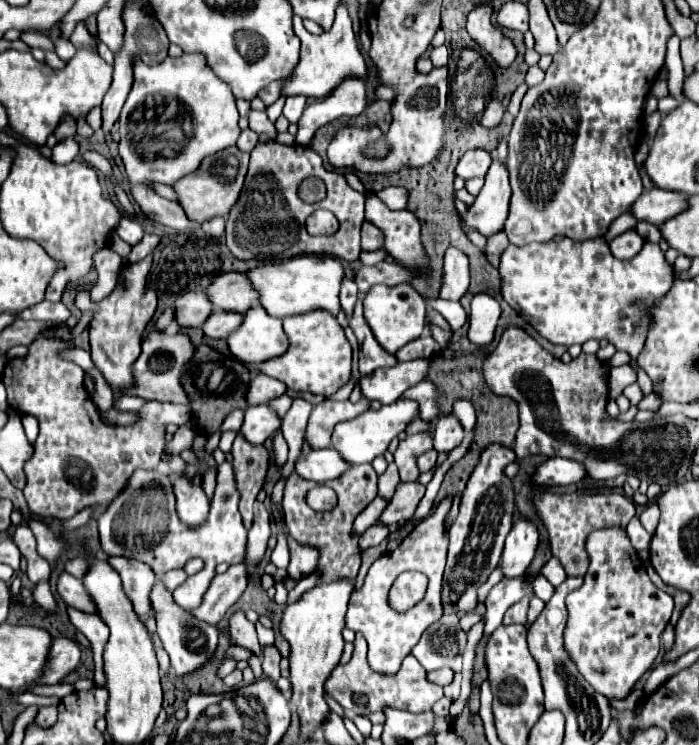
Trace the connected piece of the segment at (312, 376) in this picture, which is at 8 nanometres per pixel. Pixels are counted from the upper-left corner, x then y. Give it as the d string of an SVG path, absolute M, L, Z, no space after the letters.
M312 310L300 316L286 316L282 320L284 332L288 336L288 350L282 356L270 358L258 364L258 372L282 380L294 392L310 392L320 396L334 394L350 378L352 348L344 336L342 326L330 312Z

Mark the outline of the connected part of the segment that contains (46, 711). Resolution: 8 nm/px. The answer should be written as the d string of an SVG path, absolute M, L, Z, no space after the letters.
M48 706L48 708L40 708L36 718L32 720L34 724L40 724L42 728L48 728L56 722L56 706Z

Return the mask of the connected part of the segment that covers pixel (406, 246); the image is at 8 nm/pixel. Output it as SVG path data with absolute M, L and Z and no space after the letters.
M376 194L366 196L366 220L384 232L384 248L404 266L426 266L428 258L420 244L420 224L408 210L392 212Z

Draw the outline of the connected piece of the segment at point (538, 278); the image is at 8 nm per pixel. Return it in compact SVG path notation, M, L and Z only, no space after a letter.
M568 238L546 244L508 246L500 256L500 276L504 280L504 300L554 344L584 344L594 338L608 338L616 350L638 358L644 348L644 332L652 316L646 314L630 330L624 328L624 312L630 306L654 308L670 290L672 266L664 260L658 244L646 242L632 260L618 260L610 254L604 238L572 242Z

